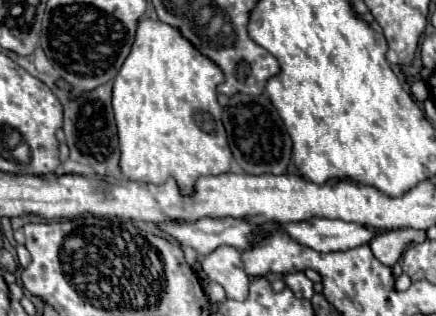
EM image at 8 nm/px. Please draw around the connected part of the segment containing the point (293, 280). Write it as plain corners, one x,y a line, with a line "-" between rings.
291,273
291,275
285,275
285,281
287,285
291,287
291,291
297,295
297,297
303,297
303,299
311,299
315,295
313,291
313,281
305,277
305,273

